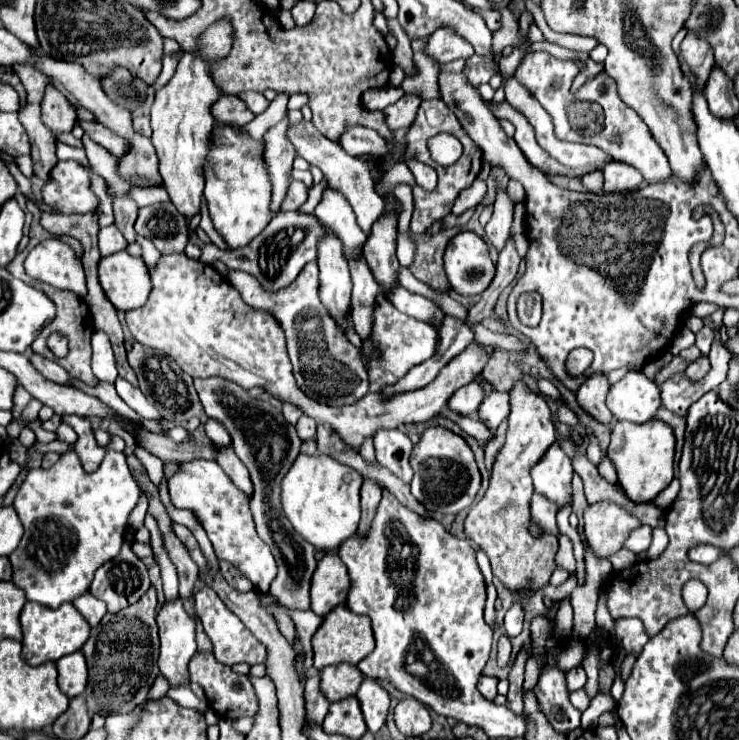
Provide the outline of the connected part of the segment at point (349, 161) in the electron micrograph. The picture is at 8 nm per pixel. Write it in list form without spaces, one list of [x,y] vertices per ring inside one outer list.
[[[302,121],[298,125],[290,125],[288,139],[294,143],[296,153],[300,157],[304,157],[310,165],[316,165],[324,173],[328,185],[334,187],[334,191],[344,195],[344,199],[350,203],[352,211],[356,213],[358,225],[362,227],[362,231],[366,231],[366,235],[370,235],[372,225],[386,213],[386,201],[376,193],[368,165],[360,159],[354,159],[352,155],[346,155],[346,151],[342,151],[342,147],[338,143],[332,143],[330,139],[326,139],[312,125],[312,121]]]

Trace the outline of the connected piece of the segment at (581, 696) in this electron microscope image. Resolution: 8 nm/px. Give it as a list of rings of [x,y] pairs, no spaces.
[[[584,689],[572,693],[572,695],[570,695],[570,701],[572,701],[572,705],[574,705],[578,711],[586,711],[588,705],[590,705],[590,699],[588,699],[588,695],[586,695]]]

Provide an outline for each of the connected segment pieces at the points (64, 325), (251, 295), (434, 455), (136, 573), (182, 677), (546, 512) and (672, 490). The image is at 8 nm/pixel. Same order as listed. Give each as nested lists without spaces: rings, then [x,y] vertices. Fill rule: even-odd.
[[[46,287],[44,293],[54,301],[56,305],[56,317],[40,331],[38,339],[32,343],[32,351],[42,355],[42,357],[48,357],[48,359],[54,359],[58,365],[62,365],[72,377],[84,381],[88,387],[96,387],[98,385],[98,379],[94,377],[92,369],[90,369],[90,359],[92,359],[92,347],[90,347],[90,337],[94,333],[94,319],[90,315],[90,309],[86,305],[84,299],[80,299],[78,295],[74,295],[72,291],[60,291],[60,289],[52,289],[52,287]],[[52,333],[62,333],[66,339],[68,339],[68,355],[66,357],[56,357],[50,347],[46,345],[46,339],[52,335]]]
[[[308,263],[290,287],[282,291],[266,291],[256,285],[254,275],[242,271],[230,271],[228,281],[240,293],[240,297],[256,309],[270,311],[282,325],[286,333],[288,355],[292,367],[298,369],[298,387],[306,395],[314,395],[316,401],[324,405],[350,405],[368,393],[368,373],[360,361],[358,349],[342,335],[338,325],[330,319],[324,305],[318,299],[318,265]]]
[[[428,427],[420,435],[420,441],[414,445],[410,463],[414,469],[414,479],[410,483],[412,495],[430,513],[456,515],[458,511],[472,505],[472,501],[480,489],[482,477],[480,477],[474,453],[464,437],[452,433],[450,429],[444,429],[444,427]]]
[[[124,543],[122,551],[96,571],[90,593],[106,603],[108,613],[118,613],[136,603],[148,587],[150,579],[144,563],[132,553],[132,545]]]
[[[180,601],[166,603],[156,617],[160,629],[160,675],[170,687],[190,685],[188,663],[196,653],[194,621],[186,615]]]
[[[538,493],[532,497],[532,519],[540,525],[542,531],[554,537],[560,537],[560,531],[556,525],[556,513],[558,513],[558,507],[554,503],[550,503],[548,499],[544,499]]]
[[[672,479],[672,483],[652,499],[652,505],[662,509],[662,511],[666,511],[672,505],[676,495],[678,495],[678,479]]]

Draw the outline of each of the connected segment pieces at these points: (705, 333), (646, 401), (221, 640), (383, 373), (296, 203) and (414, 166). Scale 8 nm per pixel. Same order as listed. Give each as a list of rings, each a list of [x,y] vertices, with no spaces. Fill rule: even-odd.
[[[704,325],[704,327],[696,333],[696,347],[698,347],[704,355],[708,355],[710,343],[712,343],[712,329],[710,329],[708,325]]]
[[[626,373],[608,391],[606,405],[614,419],[646,423],[660,407],[660,389],[644,373]]]
[[[204,587],[200,593],[196,593],[196,613],[204,625],[206,635],[210,637],[214,645],[214,655],[220,663],[224,665],[234,665],[234,663],[264,663],[266,661],[266,647],[248,631],[248,627],[220,601],[216,591],[212,587]]]
[[[382,295],[376,297],[376,309],[374,309],[374,329],[372,329],[372,341],[364,343],[366,353],[370,355],[370,391],[380,391],[386,385],[396,383],[400,377],[404,377],[410,367],[426,361],[436,353],[438,347],[438,331],[430,327],[428,323],[410,319],[408,315],[402,315],[396,311],[396,307]],[[378,347],[382,351],[382,359],[376,359],[372,349]]]
[[[292,179],[290,181],[290,191],[286,193],[286,199],[282,201],[280,211],[296,211],[296,209],[300,209],[302,203],[306,201],[306,197],[308,197],[308,189],[304,187],[304,183]]]
[[[410,161],[410,171],[416,177],[416,183],[424,189],[424,191],[432,191],[436,187],[436,171],[428,165],[422,165],[418,161]]]

